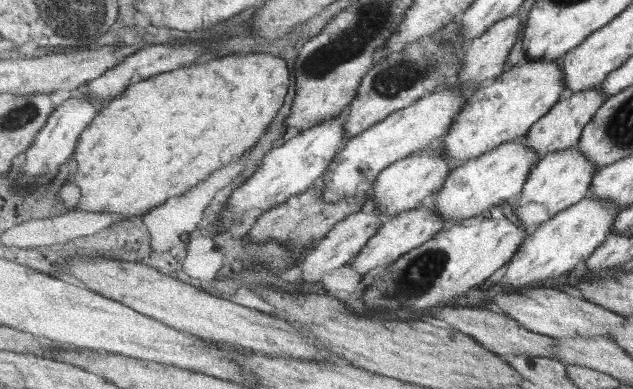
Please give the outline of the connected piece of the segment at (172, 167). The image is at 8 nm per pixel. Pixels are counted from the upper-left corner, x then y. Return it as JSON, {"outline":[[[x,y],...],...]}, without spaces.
{"outline":[[[234,54],[215,57],[208,57],[207,61],[199,63],[195,61],[180,69],[170,72],[158,74],[155,77],[149,77],[129,86],[126,92],[121,96],[111,99],[106,103],[104,108],[100,110],[97,117],[84,130],[82,136],[77,141],[77,149],[72,157],[74,160],[74,169],[68,173],[68,182],[79,187],[81,197],[78,204],[73,210],[87,210],[88,212],[113,212],[114,214],[128,214],[128,218],[133,220],[137,217],[146,216],[152,212],[152,208],[158,208],[156,200],[162,200],[166,194],[172,196],[184,196],[186,192],[190,192],[192,188],[196,188],[198,184],[202,184],[204,180],[210,178],[210,174],[214,174],[216,170],[220,170],[229,164],[234,163],[234,159],[242,157],[247,150],[251,150],[252,146],[258,144],[258,140],[264,136],[268,126],[275,121],[280,109],[284,106],[285,98],[289,93],[292,82],[293,71],[289,69],[288,63],[284,58],[280,58],[274,54]]]}

